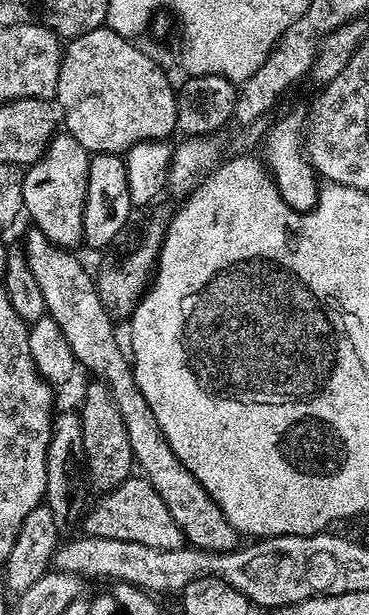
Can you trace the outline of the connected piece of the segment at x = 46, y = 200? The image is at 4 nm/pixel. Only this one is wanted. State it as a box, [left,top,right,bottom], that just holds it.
[22,133,91,248]

